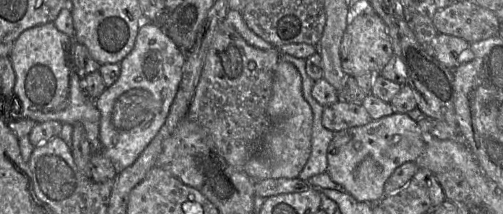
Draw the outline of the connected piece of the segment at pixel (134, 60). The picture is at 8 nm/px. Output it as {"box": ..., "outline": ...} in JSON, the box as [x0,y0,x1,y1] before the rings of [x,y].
{"box":[94,20,185,169],"outline":[[[144,20],[134,48],[120,62],[118,79],[94,100],[100,111],[100,153],[119,169],[132,165],[166,121],[177,94],[185,56],[156,24]]]}

